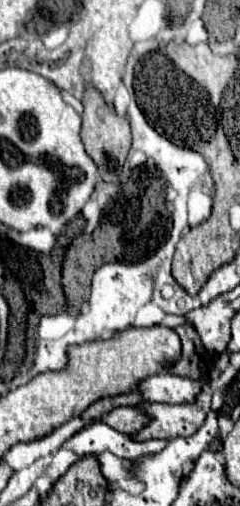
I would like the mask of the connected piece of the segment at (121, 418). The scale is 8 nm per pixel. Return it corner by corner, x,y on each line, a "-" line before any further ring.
115,408
107,416
103,416
103,422
107,422
119,432
133,434
149,424
149,414
145,414
139,408

